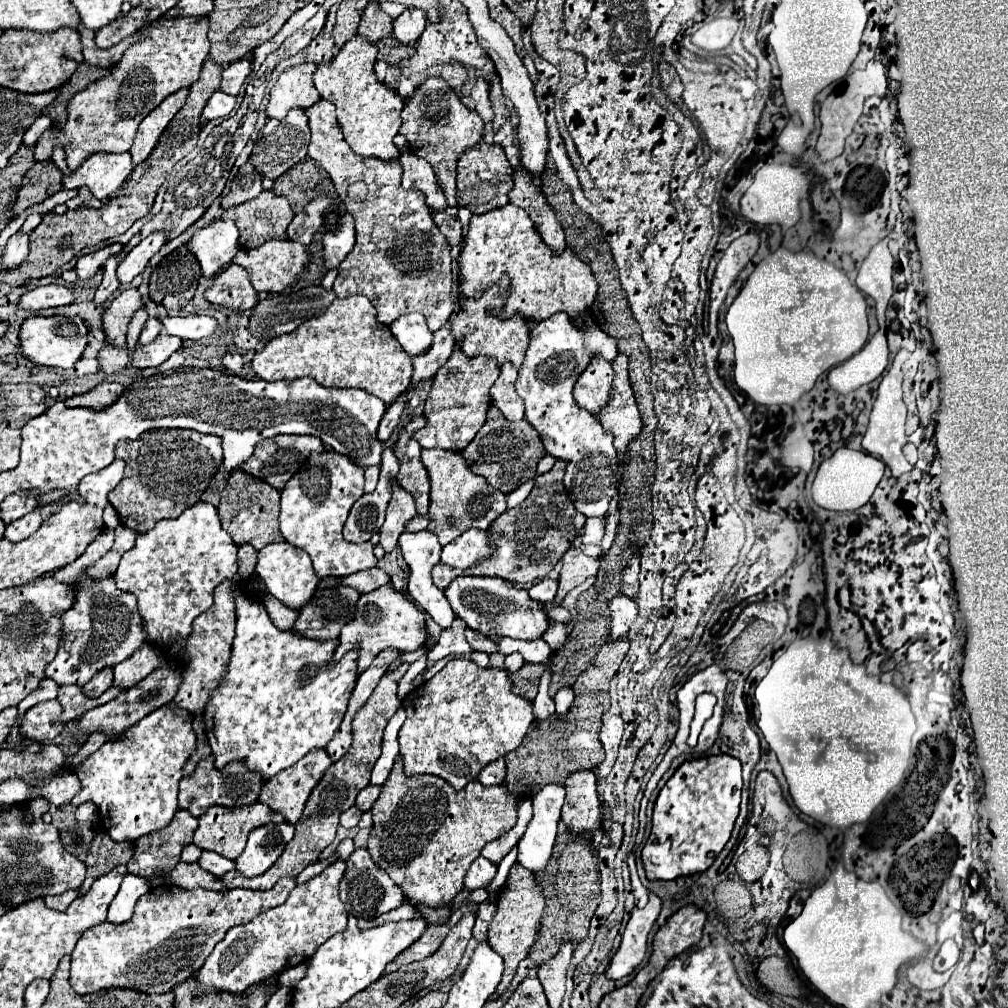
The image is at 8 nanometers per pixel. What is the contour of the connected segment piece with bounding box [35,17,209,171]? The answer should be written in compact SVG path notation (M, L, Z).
M175 17L161 25L153 21L147 25L145 39L129 47L123 59L111 73L69 101L67 125L63 129L49 129L35 145L35 159L49 161L53 145L63 145L67 153L67 167L77 171L95 153L125 153L133 145L139 123L171 93L181 87L191 87L201 73L203 59L209 53L209 19L207 17Z

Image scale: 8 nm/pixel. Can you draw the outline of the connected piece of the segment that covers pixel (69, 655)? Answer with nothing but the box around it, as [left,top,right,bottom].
[45,529,147,687]

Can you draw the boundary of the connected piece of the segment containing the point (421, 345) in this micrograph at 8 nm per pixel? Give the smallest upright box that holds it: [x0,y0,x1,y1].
[389,313,433,355]

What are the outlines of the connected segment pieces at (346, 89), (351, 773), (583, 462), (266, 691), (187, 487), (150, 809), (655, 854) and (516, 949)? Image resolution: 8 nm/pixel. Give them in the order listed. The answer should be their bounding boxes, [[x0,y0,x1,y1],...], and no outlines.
[[315,35,405,161],[221,665,409,891],[515,313,617,517],[203,593,357,781],[109,429,223,533],[71,704,195,841],[643,755,741,881],[487,863,545,997]]

